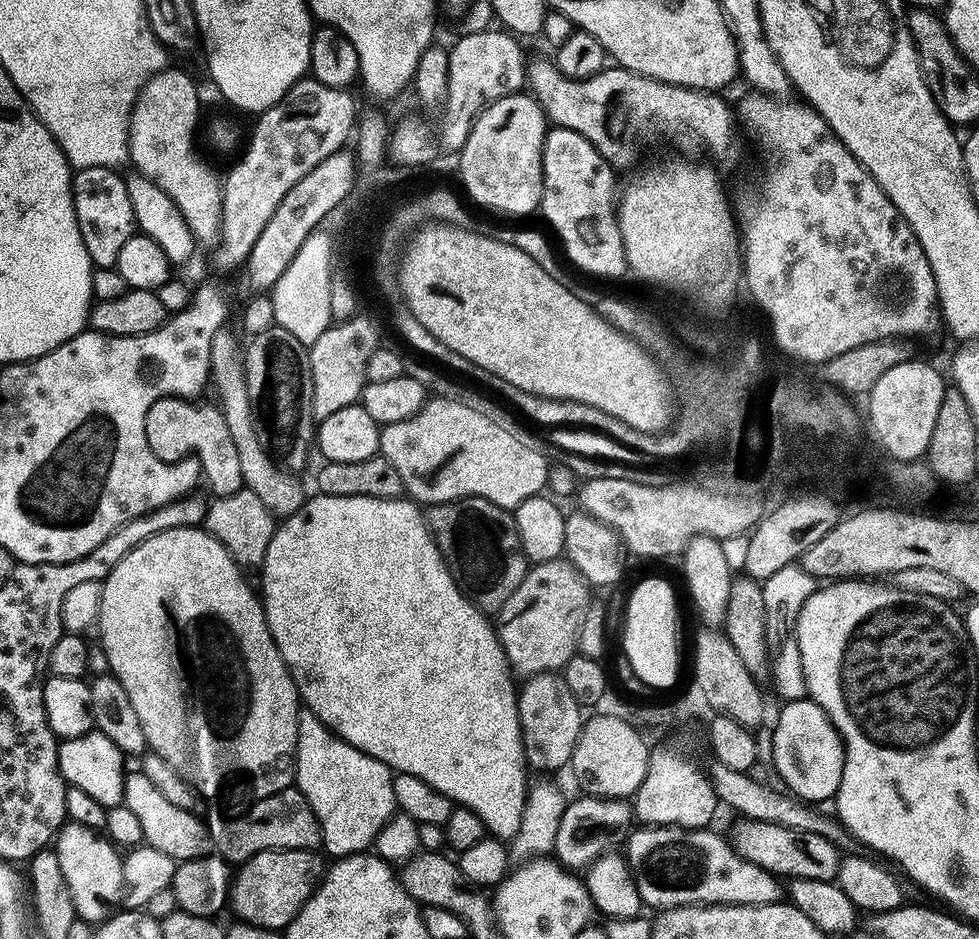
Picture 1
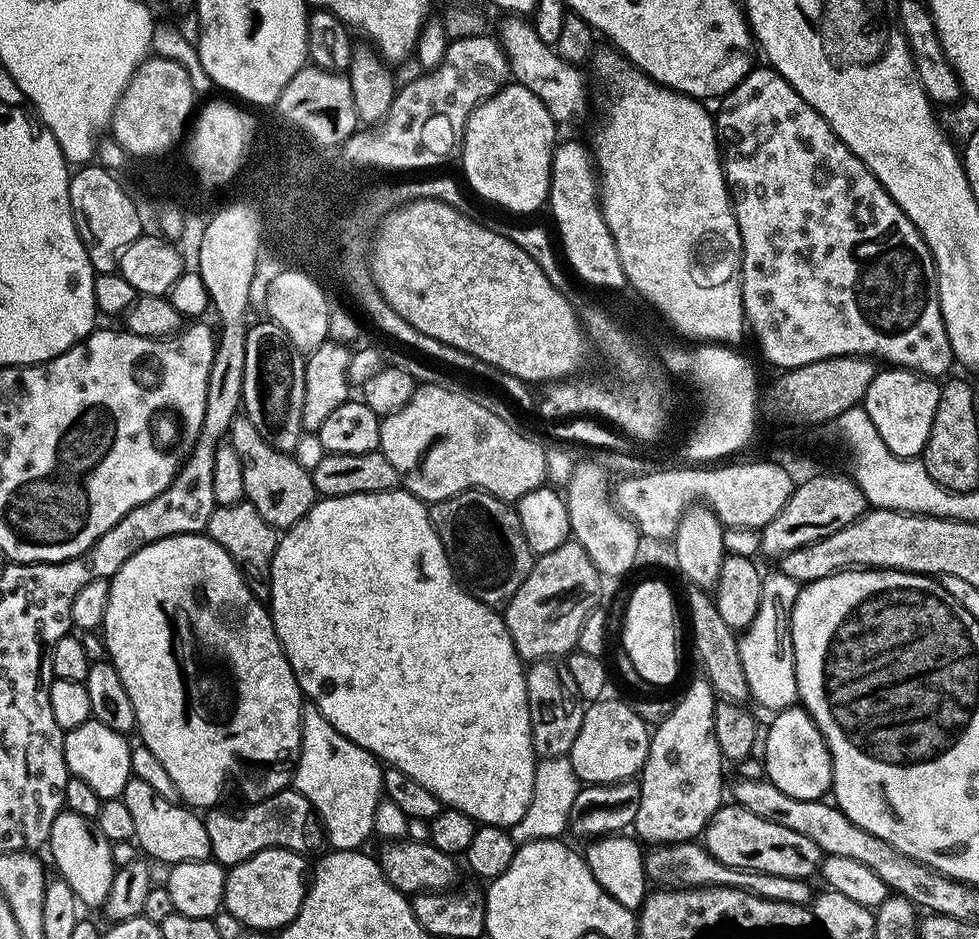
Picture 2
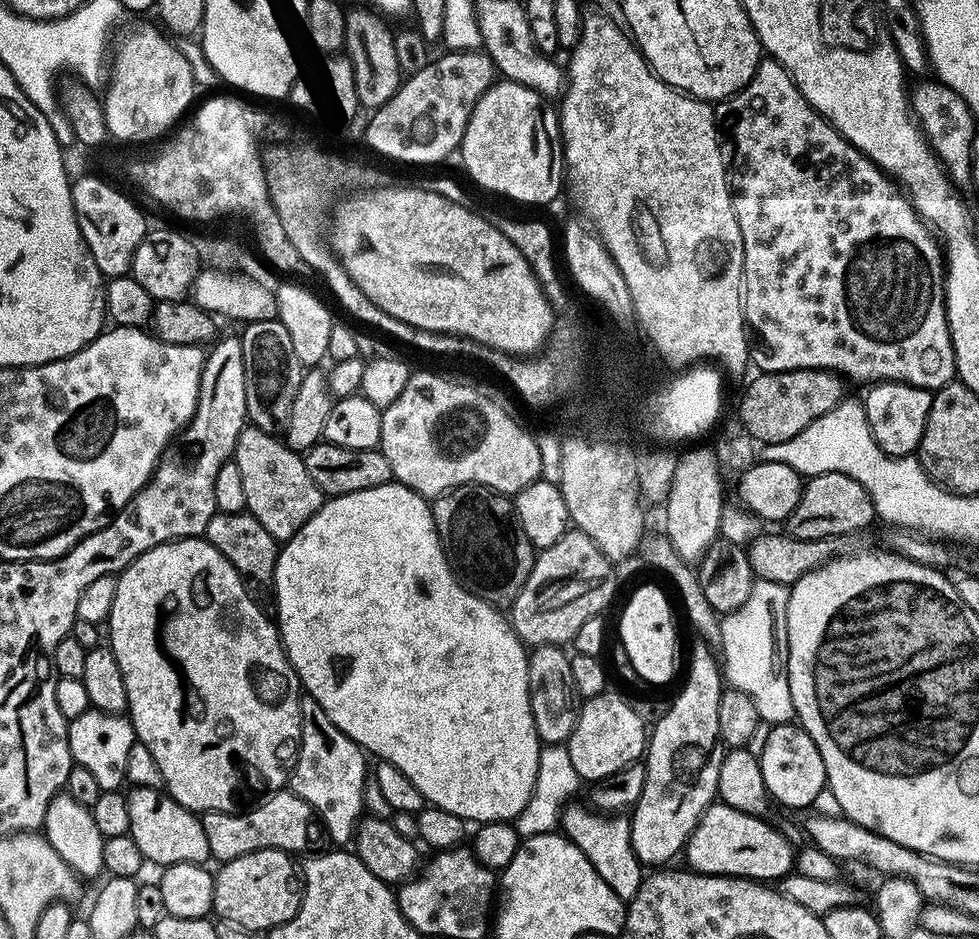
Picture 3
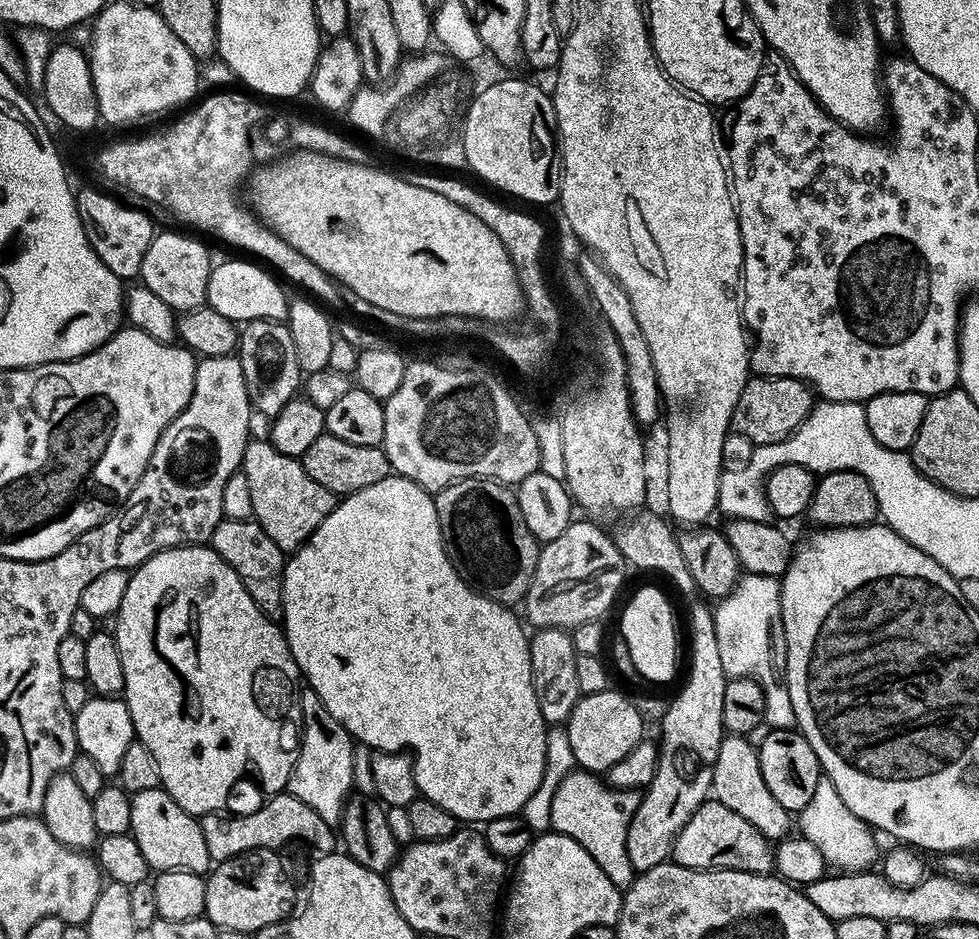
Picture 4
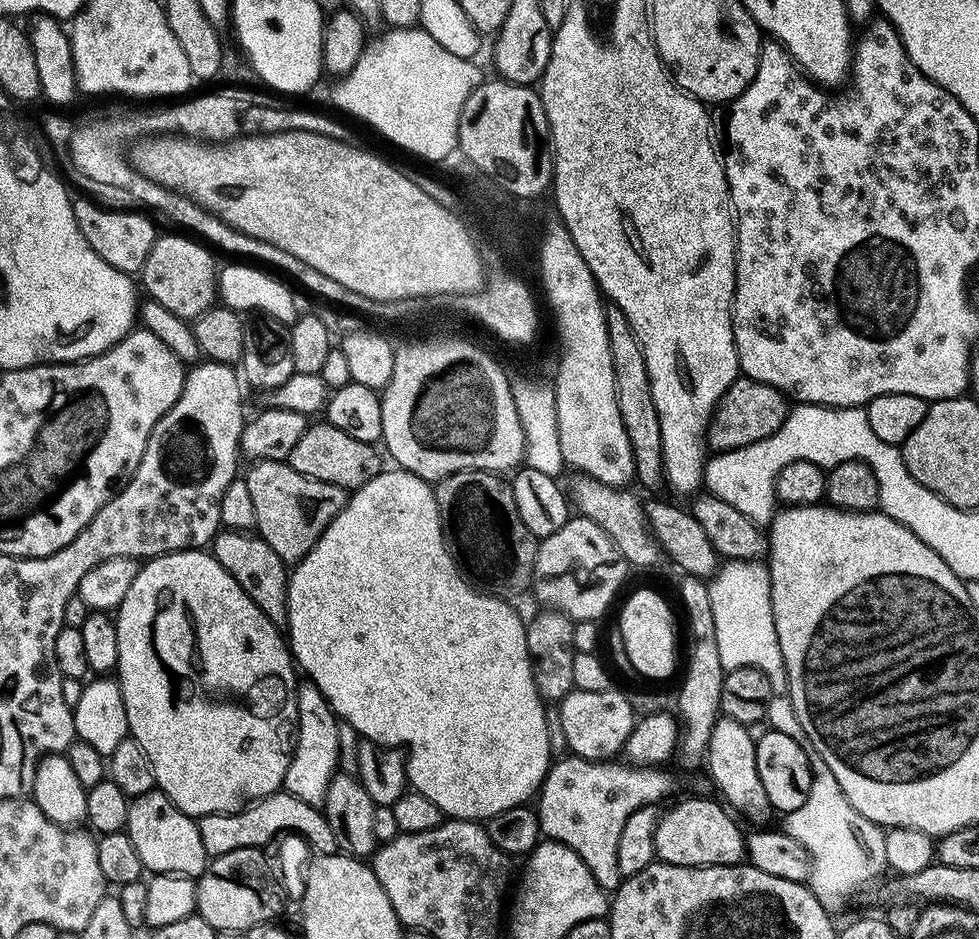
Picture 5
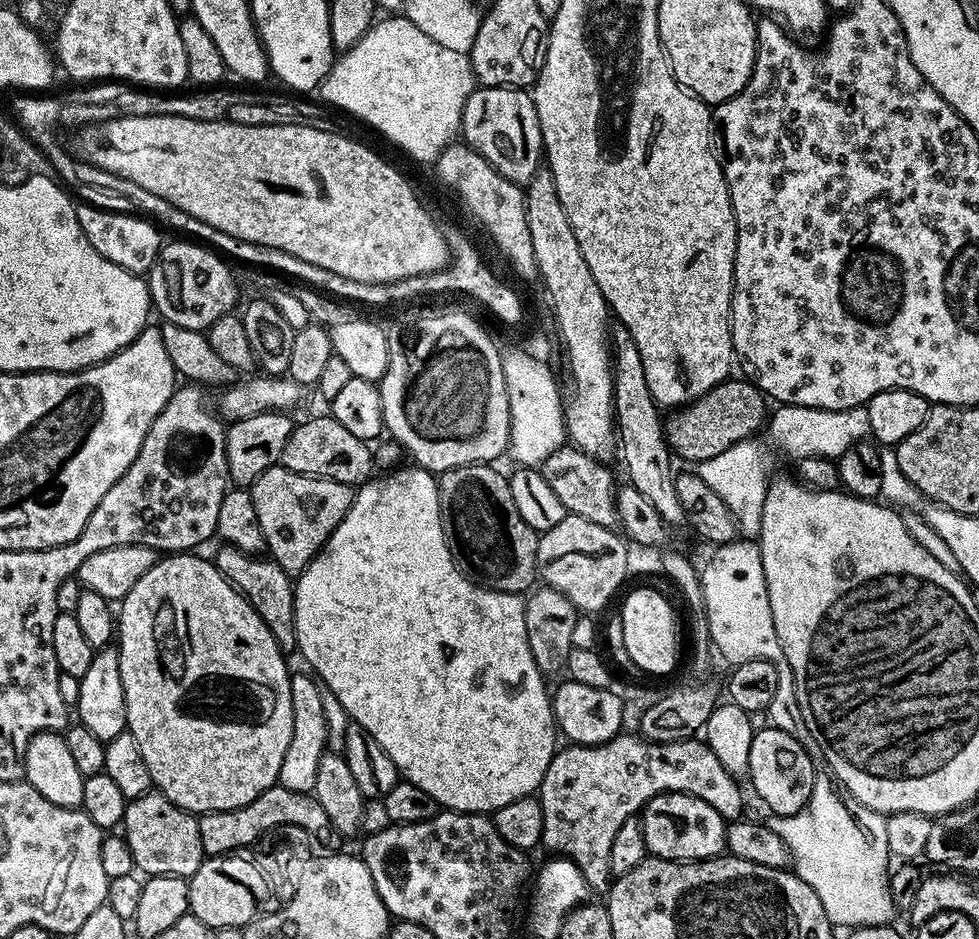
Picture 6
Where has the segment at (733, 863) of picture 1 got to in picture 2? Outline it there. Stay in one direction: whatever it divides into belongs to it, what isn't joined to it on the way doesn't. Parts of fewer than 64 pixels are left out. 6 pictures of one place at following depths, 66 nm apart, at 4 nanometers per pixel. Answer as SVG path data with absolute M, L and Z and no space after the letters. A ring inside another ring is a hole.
M700 842L683 844L661 844L653 847L644 858L644 874L649 885L660 890L670 888L741 888L744 892L753 892L774 902L807 905L813 899L814 888L807 879L786 878L782 874L765 872L747 872L741 868L731 868L718 858L714 858ZM652 852L652 853L651 853Z

